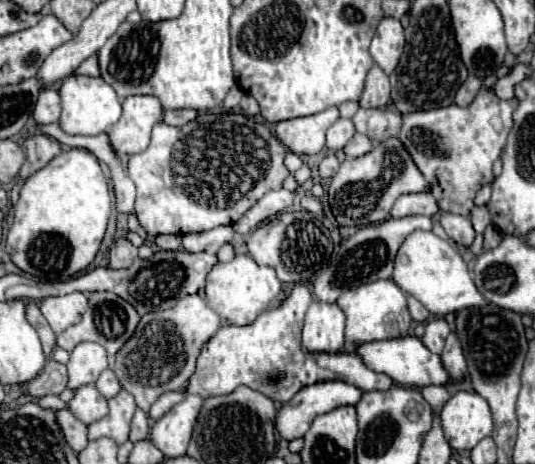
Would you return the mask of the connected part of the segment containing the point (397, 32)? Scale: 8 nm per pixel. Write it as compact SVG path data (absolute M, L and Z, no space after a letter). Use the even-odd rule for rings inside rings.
M384 17L376 29L370 45L370 55L388 75L396 69L398 59L404 51L404 29L398 19Z

